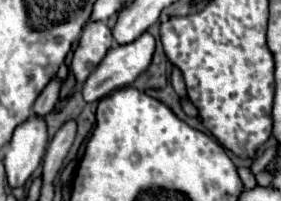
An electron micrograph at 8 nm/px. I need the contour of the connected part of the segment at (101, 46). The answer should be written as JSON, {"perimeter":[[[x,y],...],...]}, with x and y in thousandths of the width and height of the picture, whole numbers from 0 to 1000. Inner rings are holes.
{"perimeter":[[[313,104],[292,144],[292,184],[278,204],[278,234],[256,284],[256,353],[270,373],[278,423],[313,393],[313,373],[349,333],[349,313],[370,294],[384,244],[399,234],[406,194],[384,144],[377,104]]]}

